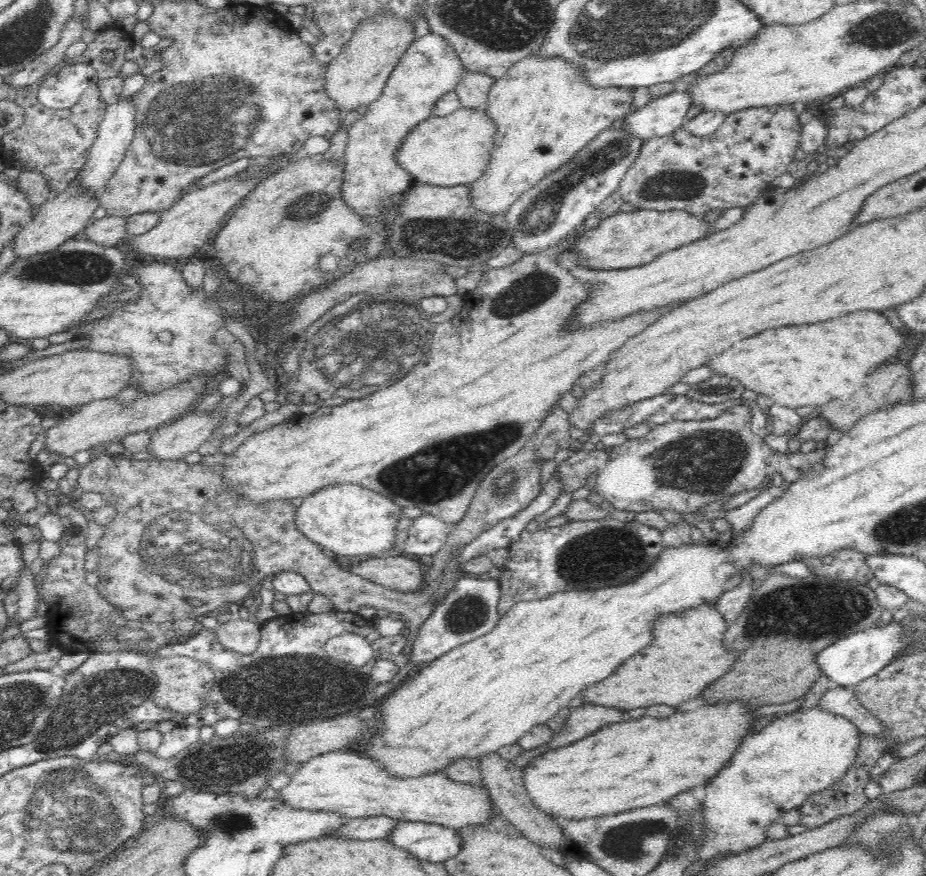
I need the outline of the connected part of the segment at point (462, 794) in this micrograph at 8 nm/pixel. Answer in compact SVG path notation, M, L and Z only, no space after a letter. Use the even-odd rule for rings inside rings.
M356 750L335 751L310 758L290 775L290 783L278 790L276 798L294 808L334 811L349 819L382 815L456 829L486 824L494 816L501 816L485 786L458 783L448 778L444 771L419 777L392 776L380 761L372 761Z

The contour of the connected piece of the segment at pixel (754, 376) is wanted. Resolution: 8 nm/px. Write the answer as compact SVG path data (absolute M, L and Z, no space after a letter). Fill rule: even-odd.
M862 310L862 312L846 314L844 318L838 318L838 320L774 328L774 330L770 328L766 332L760 332L758 336L736 342L730 350L722 354L710 356L706 366L714 372L716 377L730 376L730 378L740 380L740 385L744 384L743 387L746 390L770 396L774 404L792 409L801 408L801 406L814 408L824 406L838 398L846 400L852 392L856 392L856 388L860 388L860 384L864 385L864 380L867 381L868 374L878 364L906 356L908 354L906 350L908 348L902 346L902 334L892 326L885 315L882 316L872 310Z

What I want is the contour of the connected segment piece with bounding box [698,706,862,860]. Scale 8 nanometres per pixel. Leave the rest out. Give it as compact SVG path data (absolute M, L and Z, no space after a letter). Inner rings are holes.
M817 706L782 714L760 732L746 736L732 762L714 776L714 782L706 784L705 799L699 804L700 811L704 813L702 831L705 834L698 852L700 858L708 860L726 852L736 854L762 844L767 839L765 831L771 822L780 820L780 816L792 808L798 809L810 794L822 792L846 776L848 768L859 758L861 733L848 717Z

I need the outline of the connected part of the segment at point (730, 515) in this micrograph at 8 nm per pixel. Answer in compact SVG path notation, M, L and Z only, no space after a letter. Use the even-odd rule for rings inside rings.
M784 483L781 486L772 485L770 488L762 491L759 495L752 498L747 503L740 505L734 510L729 510L725 513L725 517L730 522L733 530L733 538L743 529L748 529L752 525L753 518L775 498L784 494L787 485Z

